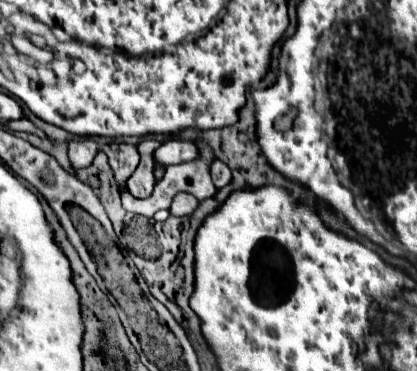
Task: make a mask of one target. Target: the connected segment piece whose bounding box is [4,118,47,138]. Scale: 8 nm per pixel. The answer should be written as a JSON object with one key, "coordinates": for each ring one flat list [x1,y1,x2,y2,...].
{"coordinates":[[18,118,18,120,8,120,8,122,4,122,6,124,6,128,10,128,10,130,24,130,24,132,32,132,32,134,38,134,40,138,47,138,47,135,42,130,38,130,30,120,26,120,26,118]]}

